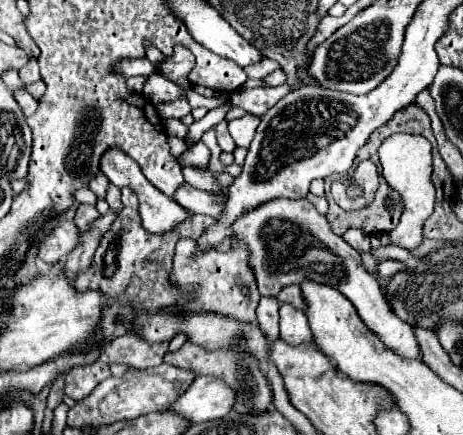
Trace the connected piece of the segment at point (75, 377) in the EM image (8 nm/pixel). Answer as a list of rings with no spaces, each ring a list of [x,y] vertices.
[[[101,358],[93,364],[71,368],[71,372],[67,372],[67,378],[65,378],[65,394],[79,402],[87,398],[95,390],[95,386],[109,376],[111,376],[109,364]]]

